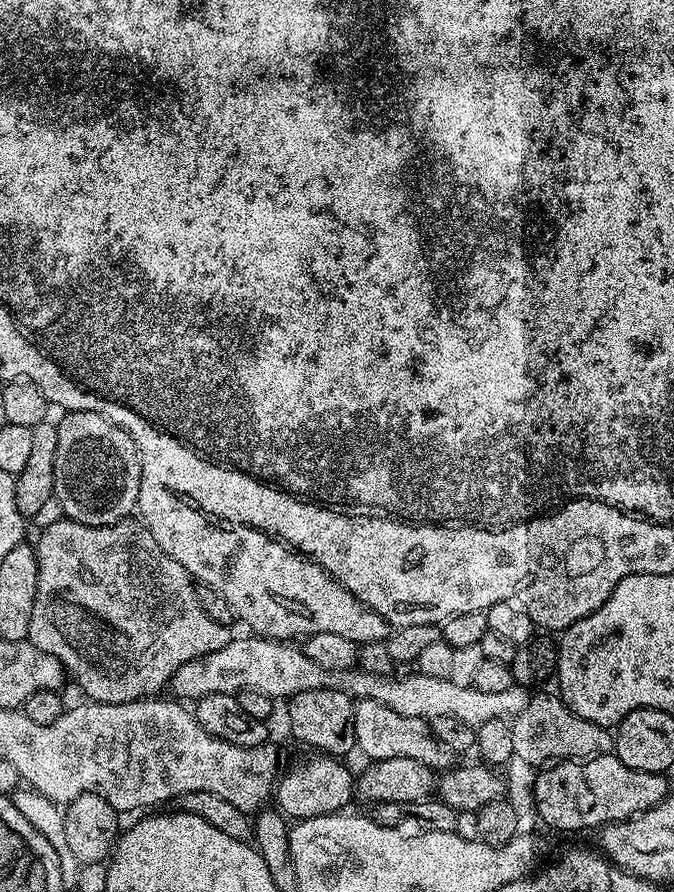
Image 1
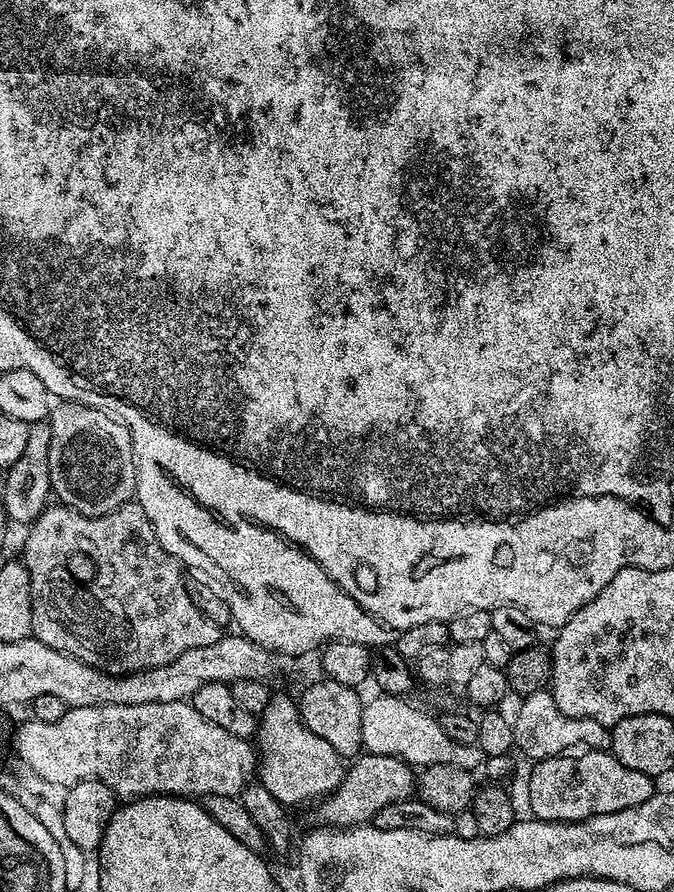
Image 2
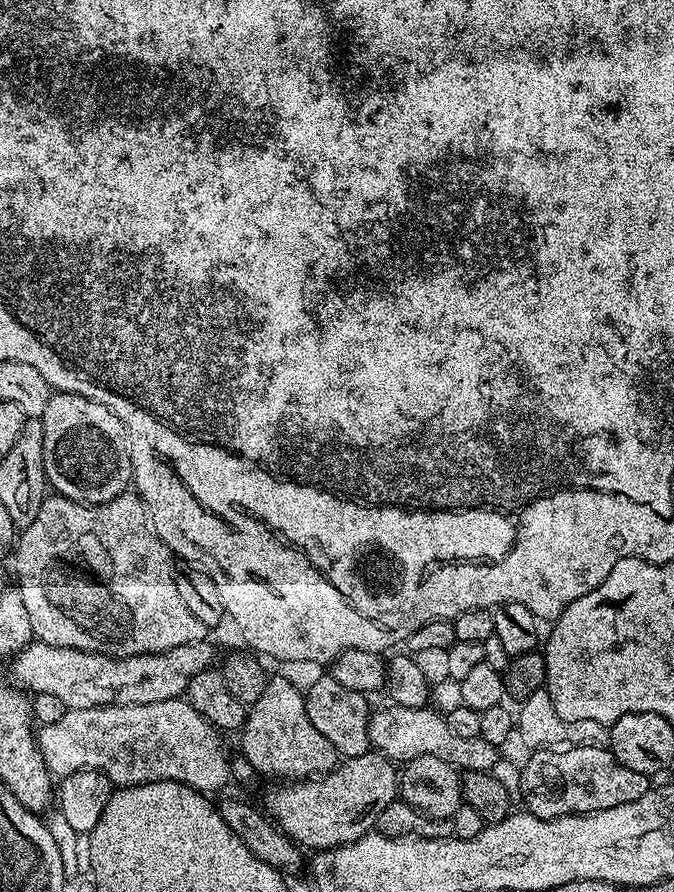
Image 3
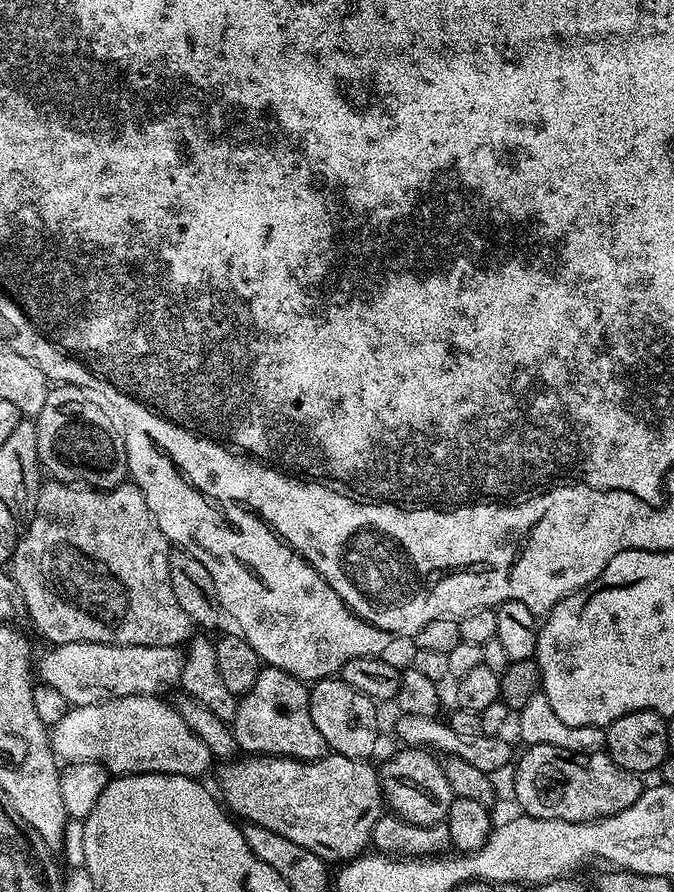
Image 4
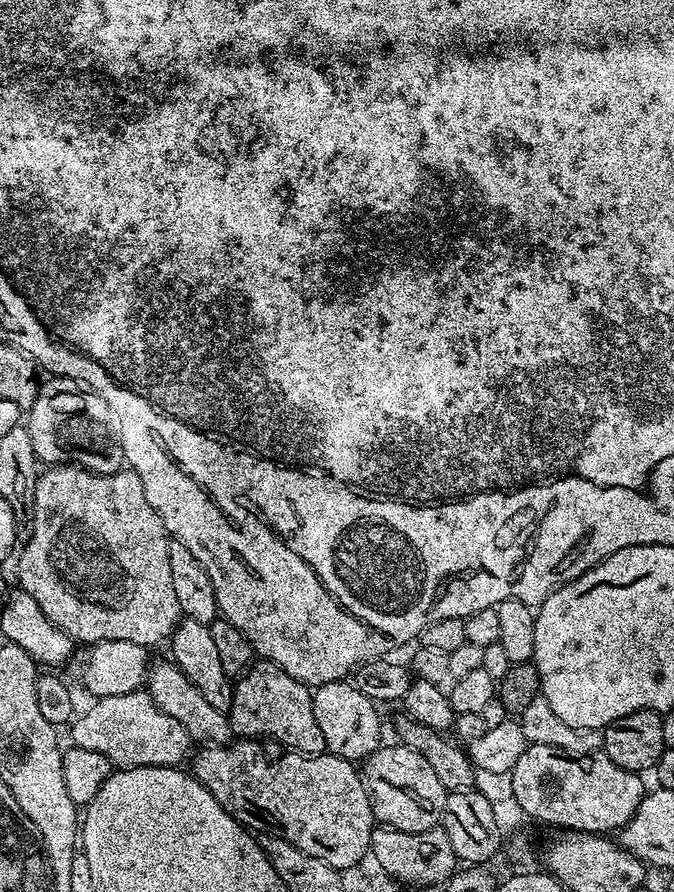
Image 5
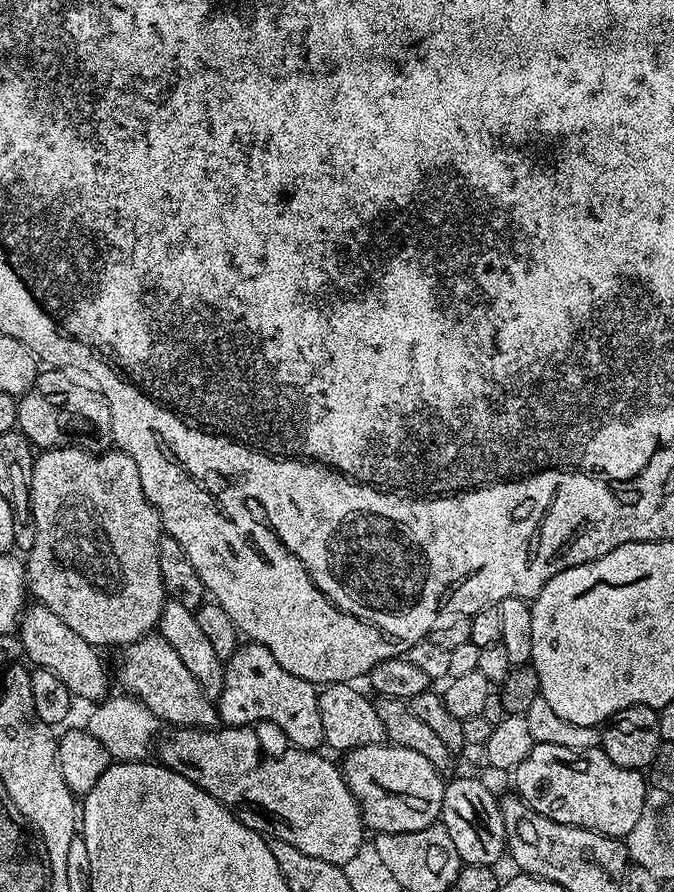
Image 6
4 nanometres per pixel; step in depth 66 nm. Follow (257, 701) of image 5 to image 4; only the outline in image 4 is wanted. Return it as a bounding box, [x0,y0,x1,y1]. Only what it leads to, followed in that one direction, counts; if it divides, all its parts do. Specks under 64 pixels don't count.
[232,666,329,760]

